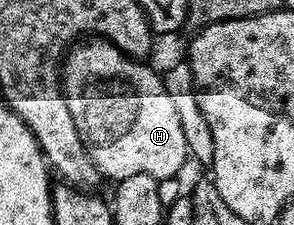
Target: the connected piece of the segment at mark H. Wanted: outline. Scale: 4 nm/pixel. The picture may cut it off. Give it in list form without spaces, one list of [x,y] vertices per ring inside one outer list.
[[[84,39],[79,43],[73,44],[67,50],[66,56],[62,62],[62,88],[64,98],[70,107],[70,115],[74,119],[74,127],[78,127],[78,135],[82,139],[82,143],[86,147],[86,151],[90,155],[92,164],[105,178],[112,177],[113,182],[121,181],[128,178],[129,175],[154,175],[157,181],[166,179],[167,177],[175,177],[181,171],[184,160],[189,160],[190,154],[186,147],[186,135],[182,135],[182,123],[178,119],[176,108],[170,95],[166,95],[166,87],[164,86],[163,76],[159,72],[155,73],[150,66],[144,65],[143,60],[128,56],[110,41],[103,39]]]

